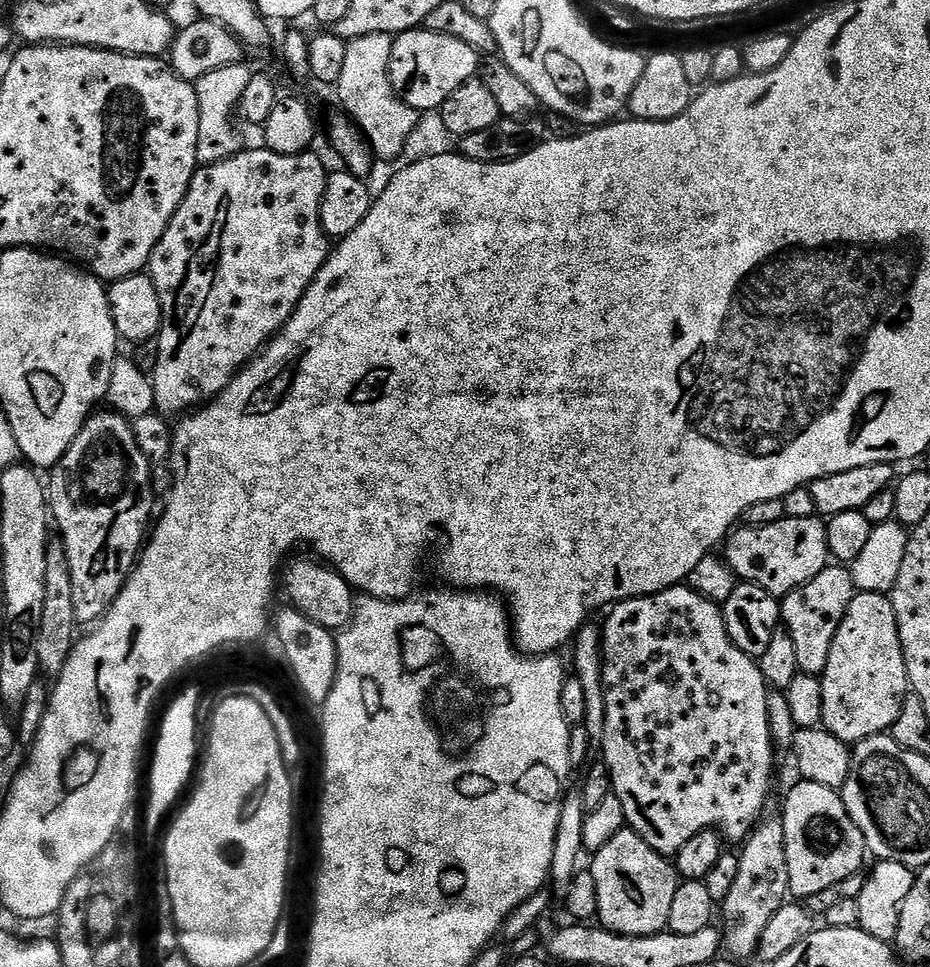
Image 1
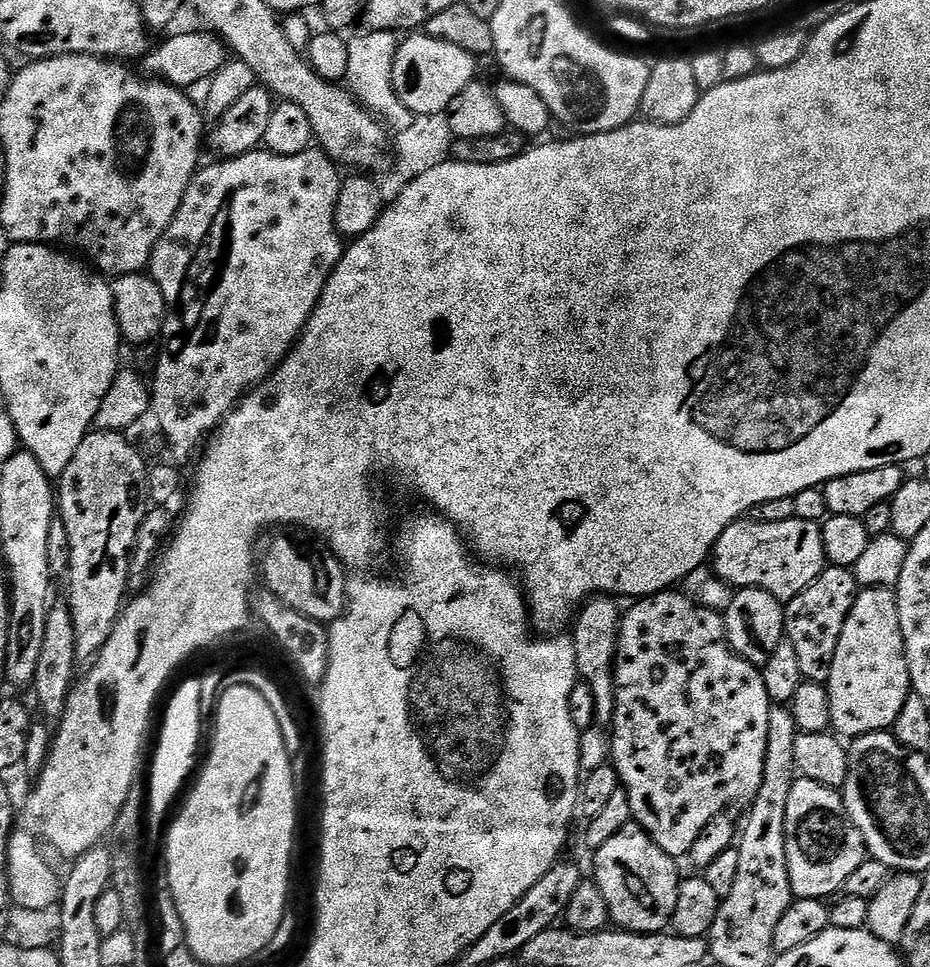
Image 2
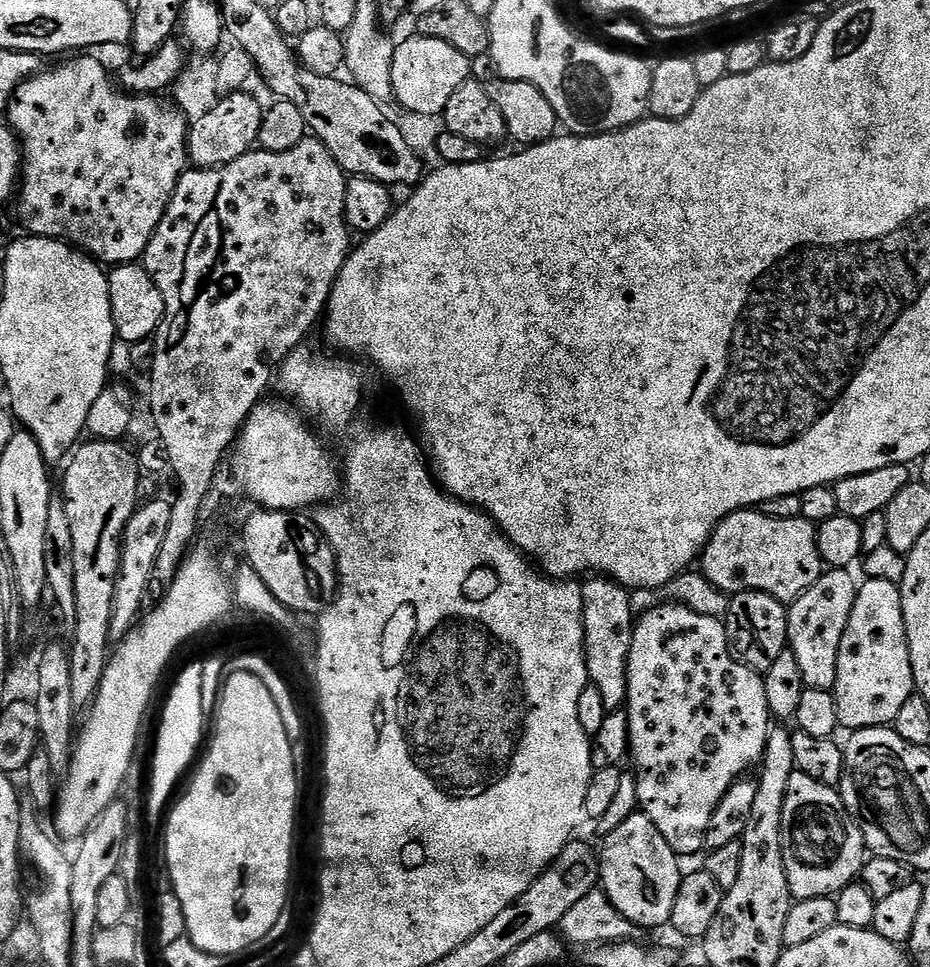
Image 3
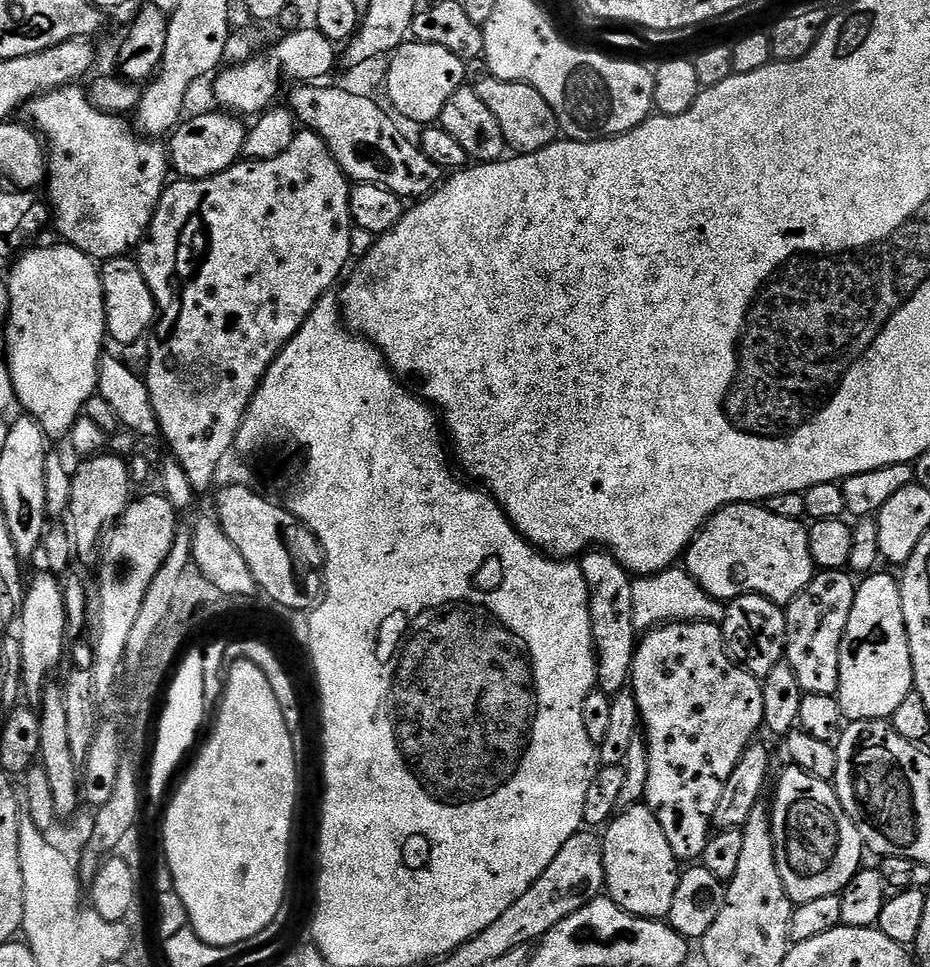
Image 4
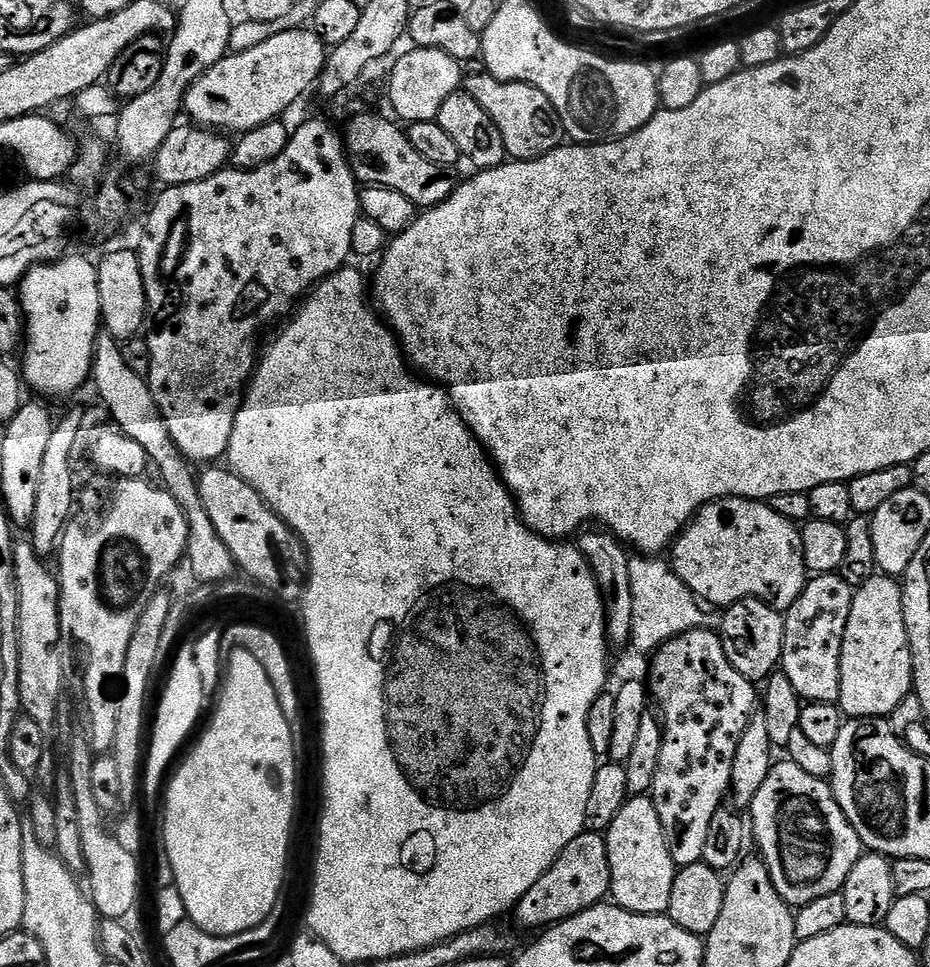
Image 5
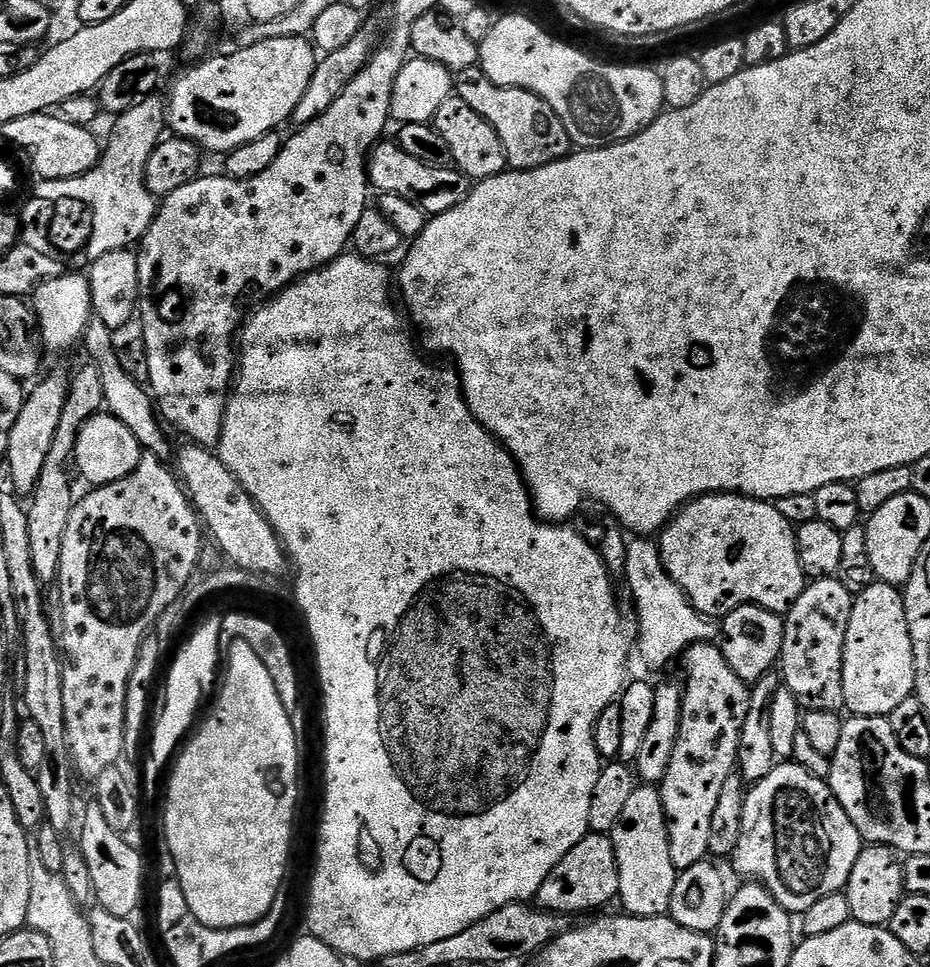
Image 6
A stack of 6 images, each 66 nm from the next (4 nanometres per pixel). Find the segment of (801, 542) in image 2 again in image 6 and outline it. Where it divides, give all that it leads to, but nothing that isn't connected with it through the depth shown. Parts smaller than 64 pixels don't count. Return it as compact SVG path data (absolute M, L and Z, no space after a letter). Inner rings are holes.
M717 492L688 501L658 536L660 560L670 578L681 587L692 606L707 618L723 618L740 604L757 604L771 612L787 613L802 594L806 577L796 545L796 528L782 514L775 503L756 500L734 492Z

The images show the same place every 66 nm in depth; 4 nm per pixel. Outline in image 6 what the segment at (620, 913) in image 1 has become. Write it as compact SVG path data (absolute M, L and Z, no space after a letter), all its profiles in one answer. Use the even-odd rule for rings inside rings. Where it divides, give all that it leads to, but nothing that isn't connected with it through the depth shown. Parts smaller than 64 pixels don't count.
M641 783L635 790L634 795L626 801L626 807L622 809L622 818L618 818L618 822L614 826L614 830L610 833L612 845L614 846L614 858L618 858L618 886L620 887L619 903L624 903L623 911L630 916L666 916L669 915L668 907L670 906L670 898L674 894L674 886L676 885L676 877L678 869L674 866L674 862L670 858L670 842L668 841L668 819L664 813L662 806L662 798L660 797L659 787Z

